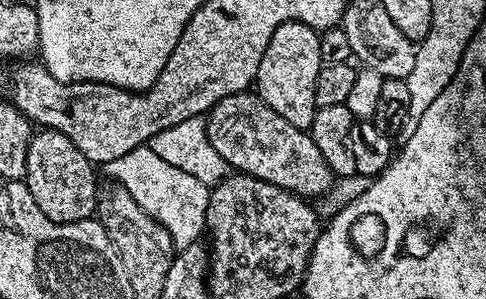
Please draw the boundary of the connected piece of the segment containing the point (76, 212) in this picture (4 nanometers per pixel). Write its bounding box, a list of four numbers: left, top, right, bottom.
[25,130,97,224]

